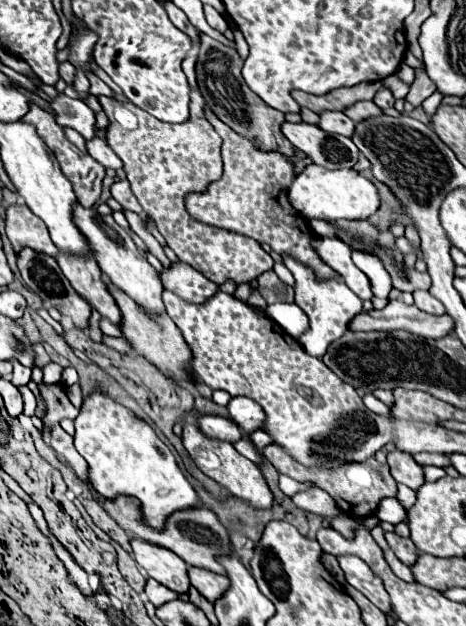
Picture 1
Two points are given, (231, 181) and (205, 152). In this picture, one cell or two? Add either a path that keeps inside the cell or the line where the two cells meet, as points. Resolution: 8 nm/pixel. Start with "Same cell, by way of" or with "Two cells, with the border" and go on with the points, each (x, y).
Two cells, with the border (204, 113), (205, 119), (209, 121), (213, 129), (221, 136), (221, 155), (224, 171), (222, 177), (210, 182), (205, 190), (189, 194)

